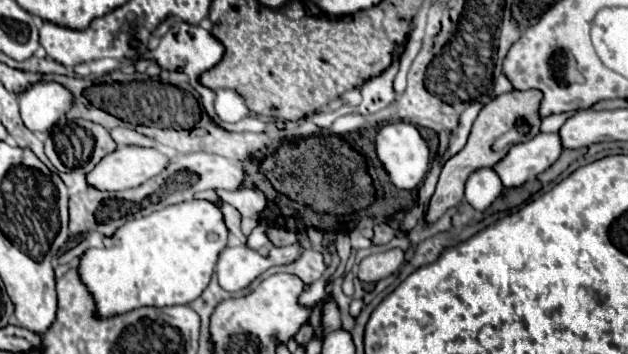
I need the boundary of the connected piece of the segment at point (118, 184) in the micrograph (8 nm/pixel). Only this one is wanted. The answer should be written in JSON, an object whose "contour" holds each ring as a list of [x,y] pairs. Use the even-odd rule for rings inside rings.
{"contour":[[[124,145],[106,155],[98,167],[88,173],[88,183],[102,191],[122,191],[138,187],[160,175],[168,167],[168,155],[156,147]]]}

